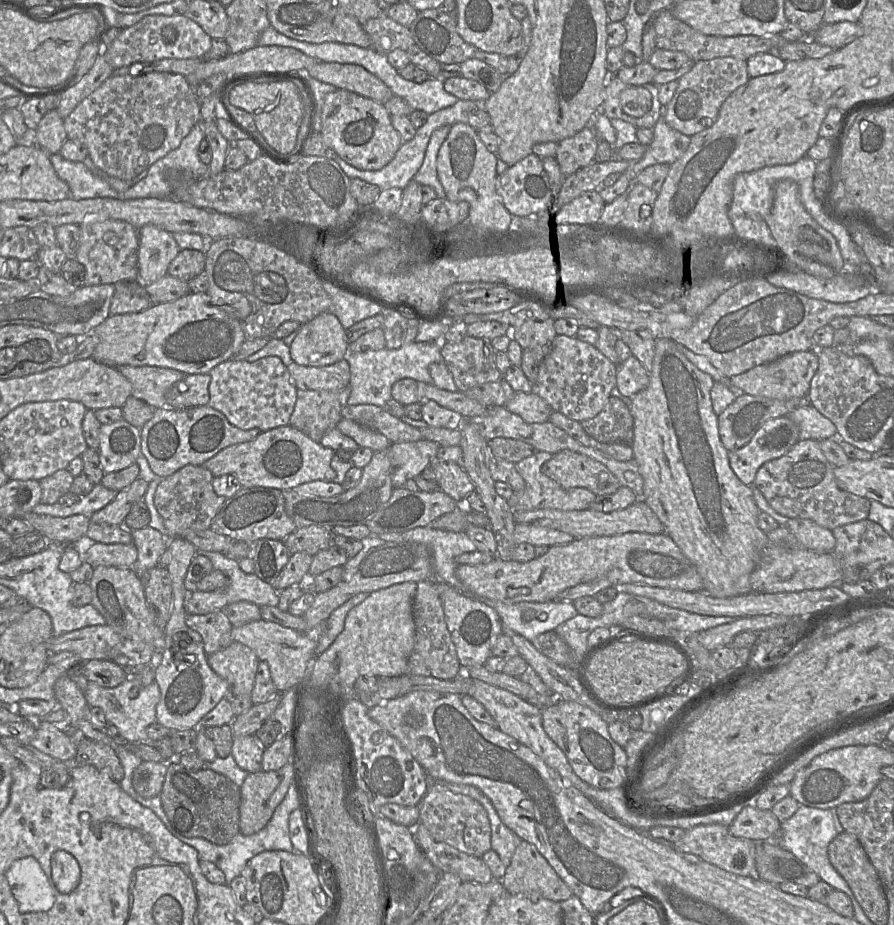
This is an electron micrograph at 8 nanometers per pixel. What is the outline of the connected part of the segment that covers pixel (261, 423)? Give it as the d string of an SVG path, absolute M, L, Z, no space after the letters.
M277 356L254 362L229 359L210 373L209 406L224 414L230 424L241 429L265 432L289 425L297 398L297 387L281 359Z

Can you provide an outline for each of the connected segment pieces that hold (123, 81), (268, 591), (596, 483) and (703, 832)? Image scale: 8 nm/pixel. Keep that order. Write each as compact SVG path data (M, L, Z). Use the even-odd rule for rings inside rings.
M150 72L140 76L110 76L63 123L67 138L84 144L99 169L110 176L132 180L176 149L200 121L200 100L186 76Z
M198 551L197 553L206 556L214 570L221 571L228 577L229 584L223 589L226 589L227 594L230 595L230 602L247 601L259 607L278 605L278 592L254 573L243 572L238 565L238 560L230 559L219 552Z
M571 450L553 454L541 471L562 488L586 488L596 496L612 494L621 486L605 465Z
M721 824L697 825L685 830L684 836L671 846L677 852L697 855L703 861L729 873L739 876L755 876L755 841L733 836L727 826Z

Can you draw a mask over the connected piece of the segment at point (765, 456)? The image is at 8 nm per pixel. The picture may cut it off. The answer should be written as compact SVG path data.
M780 416L767 420L743 447L729 451L730 467L745 485L754 485L758 469L767 461L786 454L798 441L799 429L789 416Z

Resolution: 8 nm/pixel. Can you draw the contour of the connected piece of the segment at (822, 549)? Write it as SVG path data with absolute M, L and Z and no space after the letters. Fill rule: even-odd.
M790 518L787 527L796 539L809 550L818 553L831 553L836 546L832 531L811 520Z

